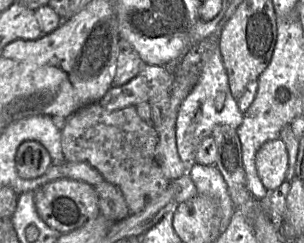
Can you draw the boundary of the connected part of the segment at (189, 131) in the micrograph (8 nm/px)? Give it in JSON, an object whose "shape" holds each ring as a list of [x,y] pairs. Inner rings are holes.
{"shape":[[[219,44],[206,62],[198,82],[182,101],[176,119],[177,153],[187,173],[189,174],[189,170],[196,163],[195,156],[201,141],[205,137],[211,136],[216,125],[226,124],[237,129],[242,121],[243,113],[238,107],[237,100],[231,94]],[[219,94],[224,94],[224,104],[221,110],[217,110],[215,106],[215,100]]]}

